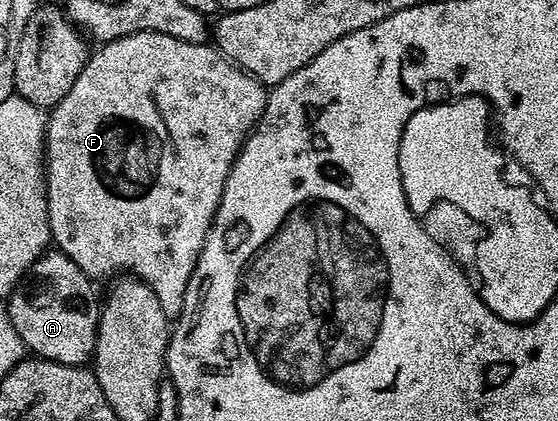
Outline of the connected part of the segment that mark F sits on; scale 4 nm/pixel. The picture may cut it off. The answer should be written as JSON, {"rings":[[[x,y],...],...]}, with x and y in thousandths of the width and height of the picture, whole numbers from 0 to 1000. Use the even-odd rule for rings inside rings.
{"rings":[[[244,76],[211,95],[190,95],[181,114],[165,126],[159,145],[149,157],[142,185],[134,185],[134,204],[113,223],[113,233],[86,268],[81,299],[81,449],[84,451],[84,518],[88,520],[88,558],[100,596],[120,603],[149,651],[156,651],[168,670],[194,667],[197,660],[229,651],[253,665],[271,689],[278,689],[278,708],[285,708],[285,727],[305,755],[324,748],[332,682],[349,641],[349,622],[364,594],[367,558],[382,525],[385,499],[400,470],[400,442],[407,432],[407,413],[421,385],[421,375],[439,344],[439,330],[464,290],[475,259],[478,235],[477,202],[466,200],[457,183],[405,143],[387,112],[373,102],[344,105],[321,90],[306,90],[283,76]]]}

